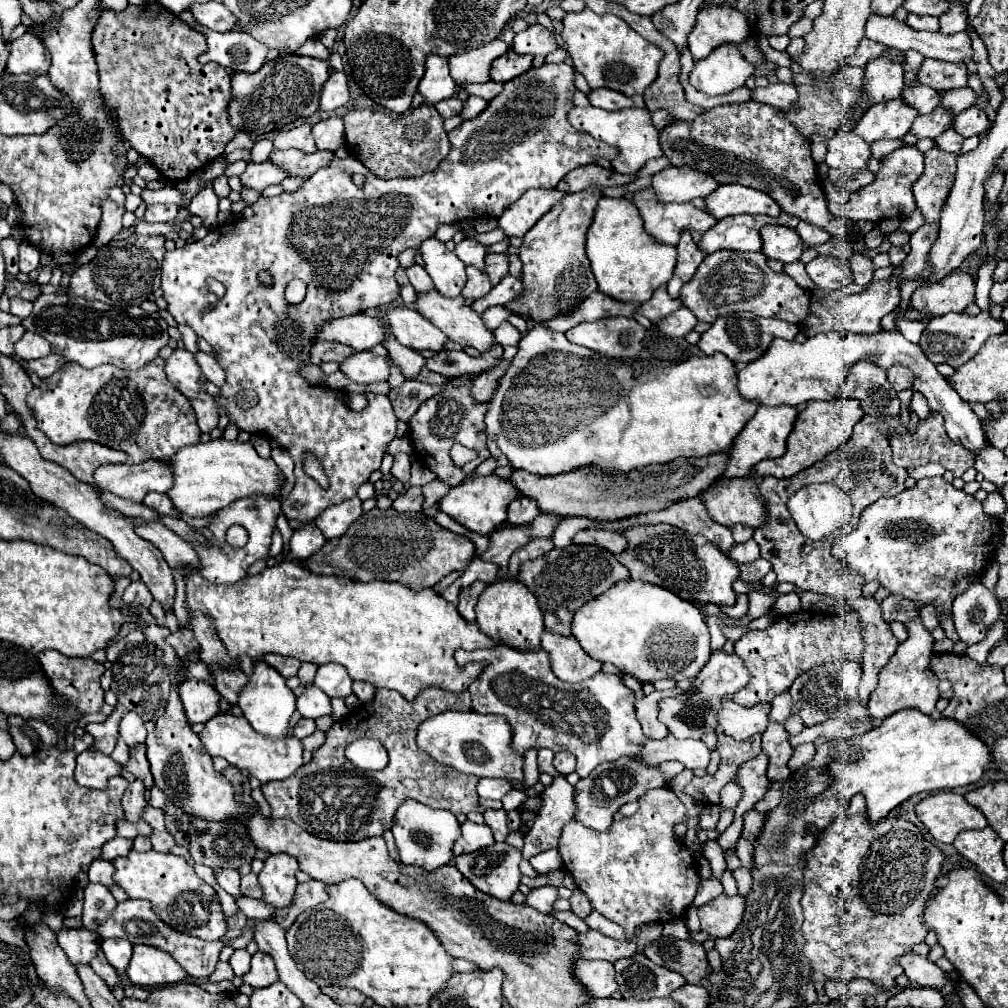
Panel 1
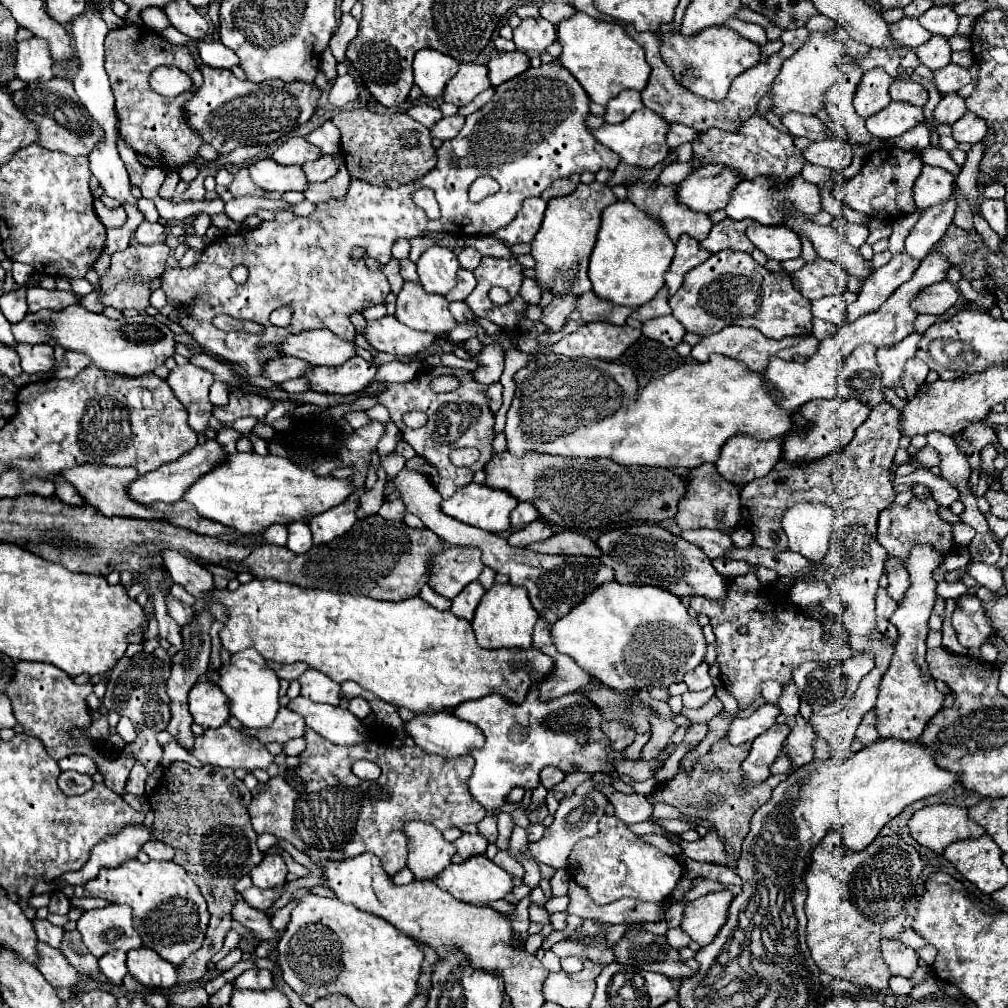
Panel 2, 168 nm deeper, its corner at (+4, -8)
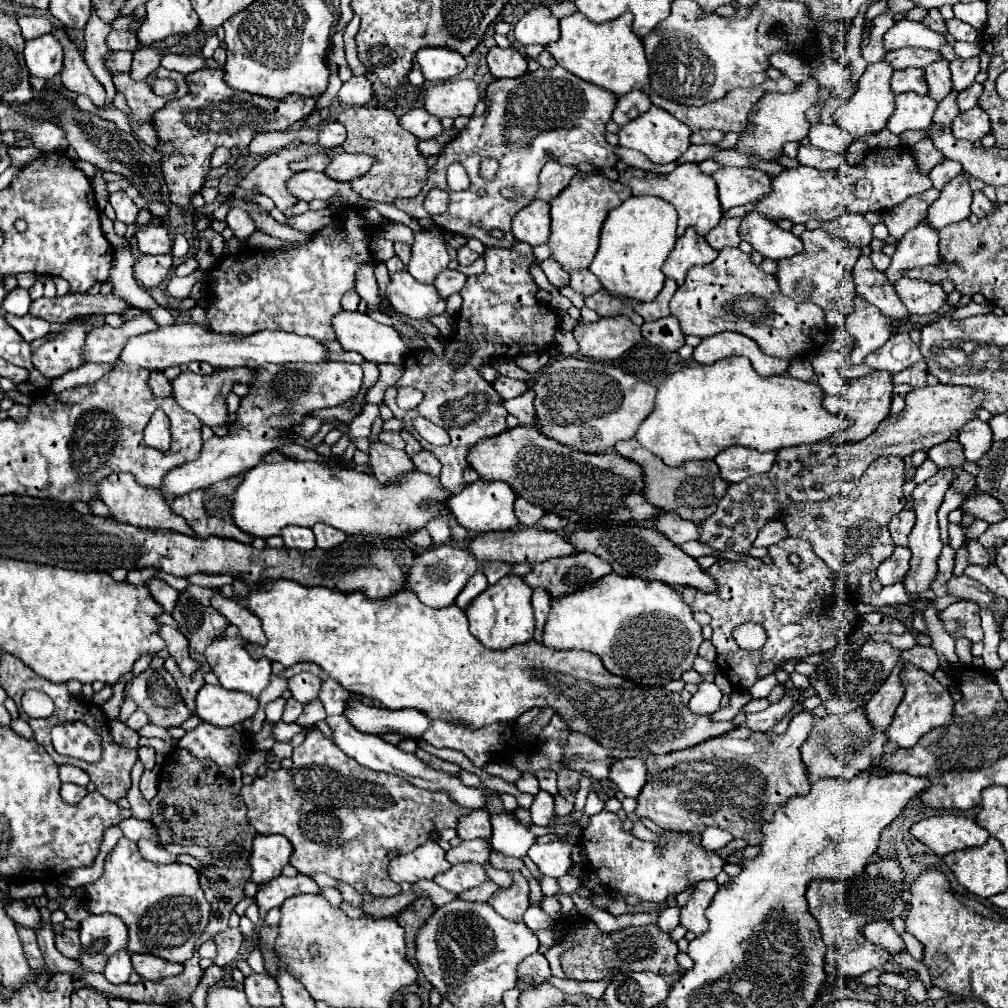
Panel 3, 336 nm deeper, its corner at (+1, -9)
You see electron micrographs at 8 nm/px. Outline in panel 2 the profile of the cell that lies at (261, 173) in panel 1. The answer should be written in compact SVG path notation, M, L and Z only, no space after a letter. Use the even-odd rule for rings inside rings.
M262 159L248 167L252 181L264 191L306 191L308 179L300 165L280 165L272 159Z

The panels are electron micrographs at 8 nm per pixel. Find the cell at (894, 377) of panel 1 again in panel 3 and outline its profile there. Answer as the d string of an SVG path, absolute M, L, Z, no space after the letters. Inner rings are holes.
M907 332L893 334L885 346L875 350L865 358L865 364L875 370L885 370L889 374L899 374L905 368L917 364L923 356L917 352L917 344L909 338Z

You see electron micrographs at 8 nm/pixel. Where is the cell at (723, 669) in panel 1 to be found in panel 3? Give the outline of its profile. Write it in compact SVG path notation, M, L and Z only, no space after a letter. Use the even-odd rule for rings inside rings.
M619 760L611 766L609 780L615 782L615 786L623 792L623 796L637 798L641 788L647 782L647 766L643 760Z

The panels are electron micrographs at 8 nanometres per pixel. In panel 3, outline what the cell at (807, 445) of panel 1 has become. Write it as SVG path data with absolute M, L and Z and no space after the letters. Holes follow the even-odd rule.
M875 372L875 374L871 374L871 376L851 380L849 388L847 388L843 394L839 394L839 396L825 396L825 398L823 398L823 406L825 406L831 414L847 416L847 418L851 420L851 426L849 426L849 428L845 428L843 432L827 438L827 442L829 442L829 444L841 444L841 442L845 444L845 442L863 440L865 436L869 436L869 434L877 428L877 424L889 416L891 390L893 390L891 374L889 374L889 372Z

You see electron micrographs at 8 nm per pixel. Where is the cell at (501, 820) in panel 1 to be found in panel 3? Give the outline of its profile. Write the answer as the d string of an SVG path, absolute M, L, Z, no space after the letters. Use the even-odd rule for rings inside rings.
M475 810L469 816L463 816L457 826L457 834L461 840L475 840L475 838L491 838L491 816L485 810Z

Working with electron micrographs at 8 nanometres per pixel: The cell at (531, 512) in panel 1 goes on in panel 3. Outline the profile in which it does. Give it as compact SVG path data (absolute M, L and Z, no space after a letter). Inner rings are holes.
M517 498L517 502L515 502L515 516L517 516L519 524L523 524L523 526L535 526L537 520L539 520L543 514L545 514L545 512L543 512L539 506L527 504L527 500Z

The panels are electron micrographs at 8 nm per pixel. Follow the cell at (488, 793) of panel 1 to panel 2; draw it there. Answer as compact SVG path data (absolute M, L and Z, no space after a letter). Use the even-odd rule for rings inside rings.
M534 687L524 705L510 705L502 695L488 695L478 701L466 701L452 713L458 719L476 725L486 737L482 749L470 751L476 765L468 781L472 795L486 809L504 805L504 797L512 787L536 789L538 775L548 765L554 765L564 773L572 773L574 767L584 773L608 773L614 771L612 761L622 759L622 753L612 751L608 739L600 731L600 711L596 711L596 707L580 693L568 693L560 699L542 703L538 701L538 687Z

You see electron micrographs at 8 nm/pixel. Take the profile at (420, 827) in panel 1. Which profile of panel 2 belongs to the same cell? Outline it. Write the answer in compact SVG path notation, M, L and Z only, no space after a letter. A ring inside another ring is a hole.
M408 823L406 835L410 839L406 867L414 873L414 879L434 879L442 869L450 865L456 847L444 841L436 827L426 823Z

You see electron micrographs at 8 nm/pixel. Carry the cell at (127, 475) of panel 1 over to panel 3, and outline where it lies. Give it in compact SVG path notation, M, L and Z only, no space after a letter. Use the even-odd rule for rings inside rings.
M323 362L323 364L265 364L257 368L259 378L249 386L249 394L241 400L239 416L229 426L229 434L219 438L213 436L211 440L203 442L201 454L197 460L189 460L187 464L173 468L163 478L159 492L165 500L179 498L187 492L209 488L215 482L233 478L247 468L259 464L263 454L277 450L291 438L285 436L287 430L293 430L293 424L301 422L309 412L337 406L361 390L363 384L363 370L361 364L353 362Z

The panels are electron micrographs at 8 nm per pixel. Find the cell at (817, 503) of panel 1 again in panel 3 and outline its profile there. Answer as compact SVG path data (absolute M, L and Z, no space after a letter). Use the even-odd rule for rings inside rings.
M783 538L779 544L769 546L769 556L773 560L769 566L761 564L757 558L747 558L743 562L715 562L707 570L719 584L719 592L715 594L707 594L697 588L683 590L683 600L693 610L701 610L711 616L711 642L717 648L719 670L727 674L737 690L749 690L757 682L757 668L763 662L775 662L781 666L791 658L803 660L805 656L835 648L839 640L852 634L859 620L854 610L855 597L850 595L846 581L839 579L837 586L831 582L831 570L819 556L815 556L807 540ZM789 554L797 554L801 564L793 566L789 562ZM749 620L765 624L769 636L767 644L755 652L741 650L731 636L735 626Z

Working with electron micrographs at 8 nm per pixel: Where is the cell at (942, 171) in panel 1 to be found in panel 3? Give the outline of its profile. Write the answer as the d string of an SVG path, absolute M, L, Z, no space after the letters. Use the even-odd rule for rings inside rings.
M943 160L943 162L939 162L931 172L929 172L929 178L931 178L931 182L933 182L933 186L937 188L937 190L941 190L945 184L949 184L959 172L961 172L963 168L955 162L955 160Z

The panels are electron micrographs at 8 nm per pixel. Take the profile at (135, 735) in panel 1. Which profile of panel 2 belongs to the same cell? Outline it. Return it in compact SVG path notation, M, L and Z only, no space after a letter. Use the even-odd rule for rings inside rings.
M120 717L120 723L118 723L118 735L126 741L126 743L132 743L136 739L136 727L134 723L128 719L128 717Z

